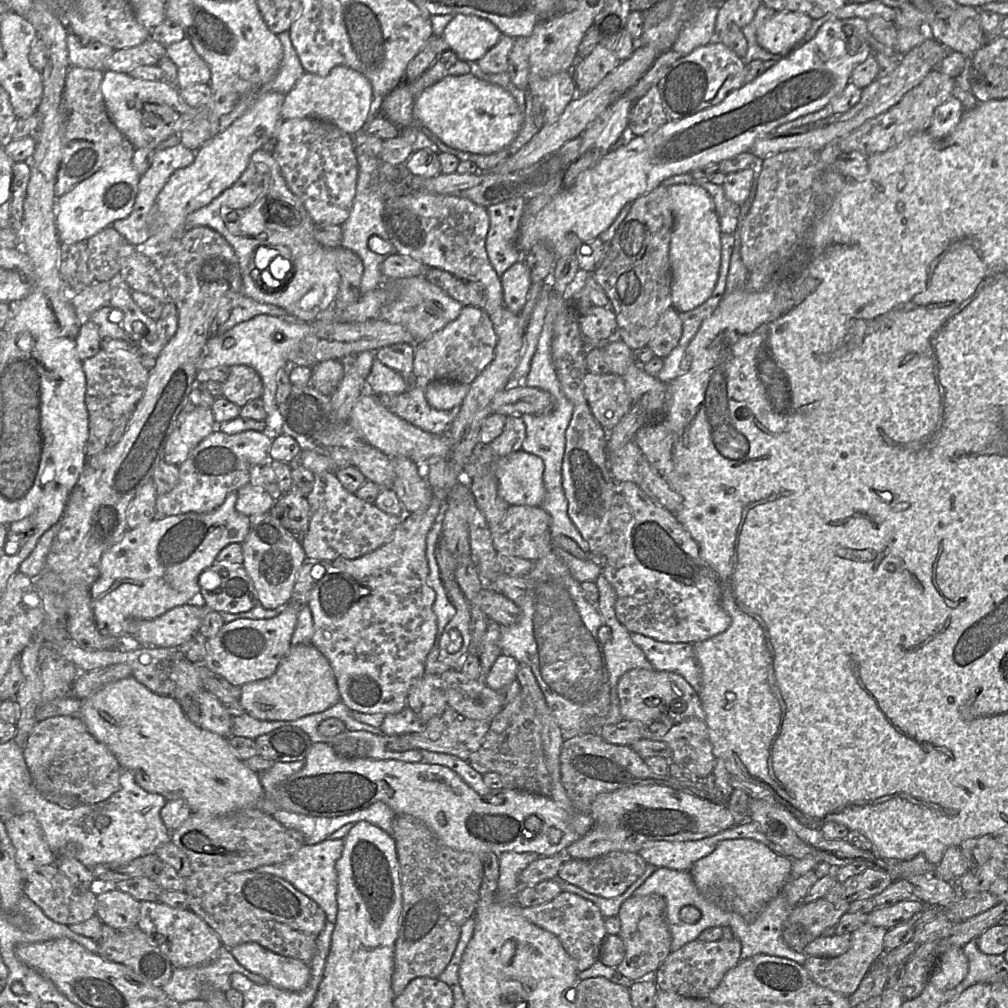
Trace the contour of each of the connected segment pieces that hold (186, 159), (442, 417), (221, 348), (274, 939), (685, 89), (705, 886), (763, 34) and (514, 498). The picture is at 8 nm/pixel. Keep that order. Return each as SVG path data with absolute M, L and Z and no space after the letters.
M182 143L157 151L151 165L144 175L141 176L138 184L138 193L132 212L124 219L116 220L112 227L117 230L131 245L140 249L151 235L151 222L153 221L156 201L159 193L169 180L170 176L180 168L185 168L193 163L197 150L191 150Z
M421 383L397 395L379 394L376 397L390 412L431 434L444 433L460 407L451 410L433 408L426 400L425 385Z
M258 315L248 321L242 322L221 335L209 337L203 348L201 357L197 362L197 370L208 370L217 366L232 367L247 365L252 367L260 376L263 384L262 400L267 415L278 412L276 397L276 375L280 368L288 365L288 357L293 351L300 351L301 342L312 331L312 322L288 322L279 317Z
M254 870L233 874L193 871L186 878L184 893L187 895L188 909L202 918L217 933L222 945L228 949L246 942L256 942L276 954L309 964L316 952L317 937L327 921L323 909L290 882Z
M709 42L675 61L663 74L657 86L668 121L677 121L719 104L744 82L743 60L722 42Z
M732 839L721 842L708 856L699 859L689 873L700 894L721 909L737 913L745 920L755 919L765 905L776 897L792 877L791 859L766 845L751 839Z
M775 11L757 28L757 42L768 52L783 57L801 44L811 22L803 13Z
M523 449L499 458L495 471L499 496L508 505L540 506L546 494L543 472L542 459Z

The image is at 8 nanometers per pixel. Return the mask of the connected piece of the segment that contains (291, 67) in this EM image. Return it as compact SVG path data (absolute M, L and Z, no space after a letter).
M289 30L281 32L277 36L283 47L280 68L270 81L259 89L258 95L269 91L286 95L306 72L292 44Z

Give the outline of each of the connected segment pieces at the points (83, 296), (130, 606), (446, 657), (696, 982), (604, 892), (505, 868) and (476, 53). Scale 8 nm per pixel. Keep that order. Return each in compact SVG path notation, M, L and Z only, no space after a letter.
M119 273L109 281L94 282L79 293L71 293L71 304L81 325L94 311L108 306L111 290L118 285L126 285Z
M238 491L231 492L215 510L205 513L188 512L168 516L127 529L121 539L108 548L100 561L100 573L90 587L91 607L98 628L121 639L127 636L129 624L137 620L155 619L170 609L195 603L200 595L200 576L215 563L218 553L231 543L241 544L250 529L248 516L235 509Z
M456 579L445 583L445 590L449 600L455 603L456 613L445 626L440 638L439 654L445 671L459 669L464 657L468 654L471 640L469 631L469 604L463 596Z
M735 937L711 942L696 939L671 952L655 972L654 979L659 990L688 998L707 999L726 973L739 963L740 955L741 943Z
M612 851L592 859L567 860L558 876L590 894L613 898L623 894L644 873L646 866L647 863L637 853Z
M503 852L498 855L499 879L496 885L496 899L503 904L516 903L516 893L521 887L519 874L540 855L533 852Z
M457 14L445 27L441 38L461 60L472 62L482 58L502 35L497 26L487 19Z

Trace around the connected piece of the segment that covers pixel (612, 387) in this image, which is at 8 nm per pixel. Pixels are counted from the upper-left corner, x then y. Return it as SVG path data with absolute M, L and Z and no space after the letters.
M587 372L583 389L594 418L607 432L618 424L634 404L624 379L614 373L600 375Z

